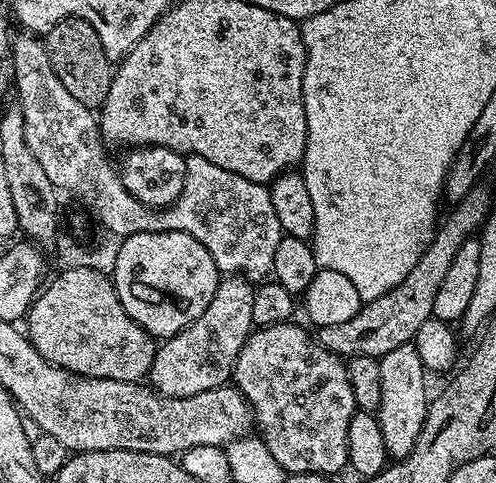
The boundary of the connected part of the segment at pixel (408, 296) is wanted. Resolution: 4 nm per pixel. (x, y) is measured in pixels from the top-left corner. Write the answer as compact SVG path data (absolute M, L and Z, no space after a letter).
M444 224L437 230L418 264L394 290L386 292L374 301L364 303L356 316L346 323L319 328L318 341L323 347L332 343L336 335L340 335L340 347L333 347L331 352L339 355L364 354L381 359L392 349L411 342L423 326L425 320L431 318L432 307L438 289L446 277L458 248L468 239L466 229L462 225L452 227Z

